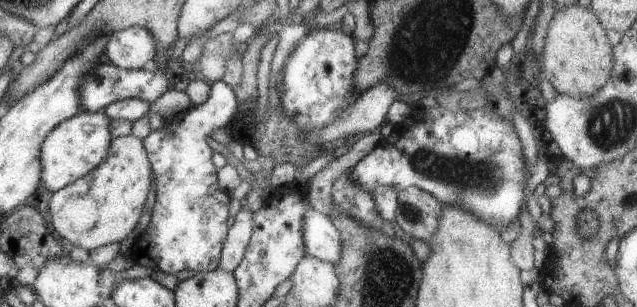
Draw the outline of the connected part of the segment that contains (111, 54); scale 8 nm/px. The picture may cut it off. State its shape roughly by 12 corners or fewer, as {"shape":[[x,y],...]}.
{"shape":[[150,32],[110,33],[103,52],[115,67],[142,69],[155,57]]}

